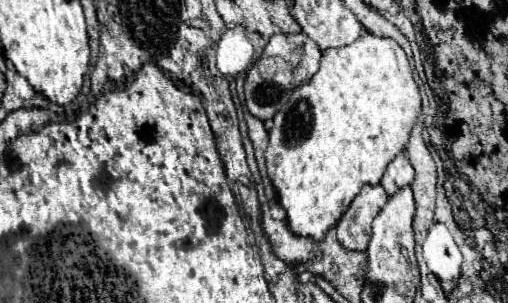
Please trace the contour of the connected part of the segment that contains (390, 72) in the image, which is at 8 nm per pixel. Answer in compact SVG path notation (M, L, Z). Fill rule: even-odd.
M364 32L360 40L344 48L324 50L320 70L306 84L298 86L280 112L276 112L266 148L268 176L280 194L290 230L298 236L322 240L328 228L346 212L360 188L364 184L378 184L388 162L406 148L420 108L422 96L418 84L414 82L408 56L396 40Z

